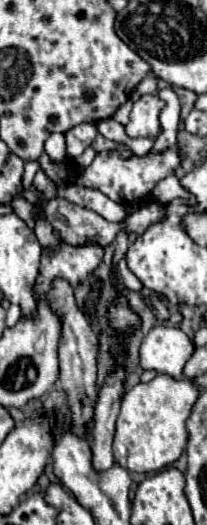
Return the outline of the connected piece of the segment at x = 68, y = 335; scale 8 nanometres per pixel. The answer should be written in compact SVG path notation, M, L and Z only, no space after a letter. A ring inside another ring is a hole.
M55 278L51 282L51 290L43 294L47 298L47 304L55 314L59 314L59 320L63 322L61 330L61 340L59 340L59 362L61 362L61 386L69 396L69 406L71 406L71 418L73 418L73 432L83 434L83 426L93 424L93 406L97 400L95 392L95 378L97 378L97 338L79 310L75 296L73 296L73 286L69 282L63 282L63 278Z

